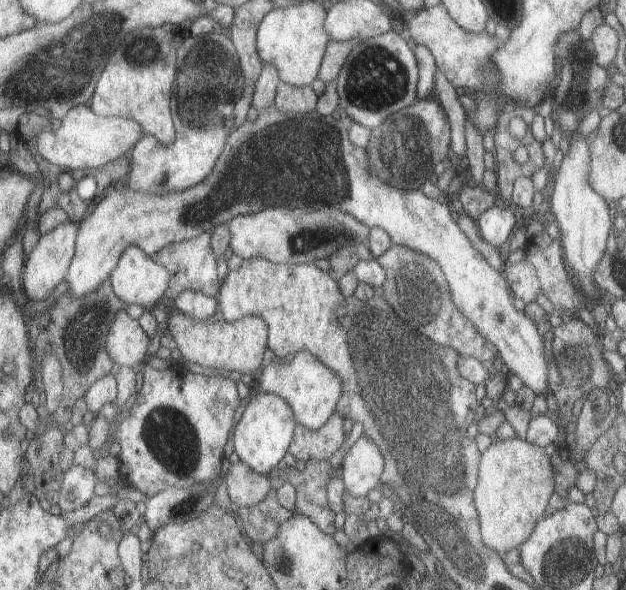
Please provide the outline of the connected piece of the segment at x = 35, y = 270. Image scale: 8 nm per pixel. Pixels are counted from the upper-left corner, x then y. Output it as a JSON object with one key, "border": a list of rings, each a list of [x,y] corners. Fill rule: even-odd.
{"border":[[[65,224],[61,228],[57,228],[55,232],[47,234],[39,246],[27,256],[25,260],[25,266],[23,266],[23,272],[21,272],[21,284],[25,288],[25,294],[31,302],[41,302],[41,300],[51,300],[53,302],[53,292],[55,288],[67,280],[69,276],[69,270],[75,262],[75,256],[77,256],[77,238],[79,238],[79,226],[81,224]]]}

